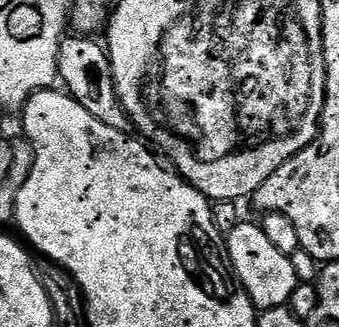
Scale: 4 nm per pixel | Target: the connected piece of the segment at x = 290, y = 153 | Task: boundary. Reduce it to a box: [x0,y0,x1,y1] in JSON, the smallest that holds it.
[157,123,320,201]

